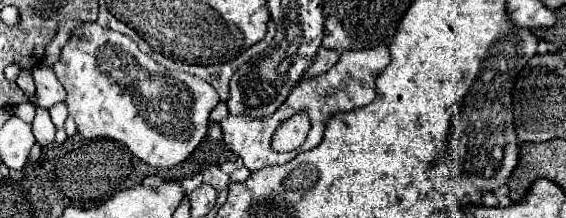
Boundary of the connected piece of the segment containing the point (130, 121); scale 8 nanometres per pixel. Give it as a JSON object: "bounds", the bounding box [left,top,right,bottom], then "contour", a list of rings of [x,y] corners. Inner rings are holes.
{"bounds":[51,22,219,168],"contour":[[[97,22],[75,28],[69,42],[61,48],[59,60],[51,68],[67,92],[67,112],[73,116],[77,132],[83,138],[109,138],[121,142],[133,156],[155,168],[173,168],[187,160],[187,156],[203,140],[209,126],[209,114],[219,104],[219,94],[211,88],[211,84],[185,72],[165,70],[143,54],[131,38],[103,28]]]}

